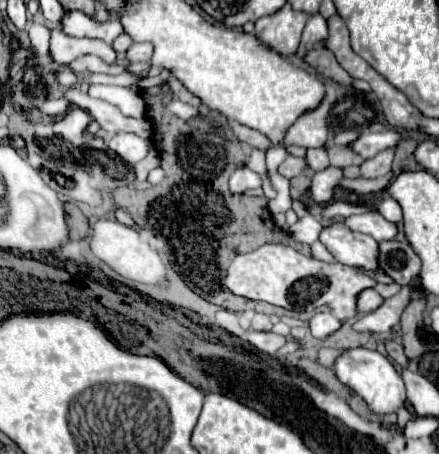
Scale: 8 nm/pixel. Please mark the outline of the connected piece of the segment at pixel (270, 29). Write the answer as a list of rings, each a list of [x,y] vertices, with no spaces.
[[[287,3],[277,13],[255,21],[255,35],[271,49],[283,53],[285,57],[293,57],[299,47],[301,31],[305,27],[307,17],[307,13],[293,11],[293,7]]]

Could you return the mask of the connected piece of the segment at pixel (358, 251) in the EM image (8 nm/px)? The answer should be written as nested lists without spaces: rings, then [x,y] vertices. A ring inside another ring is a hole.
[[[333,221],[331,225],[323,227],[319,241],[327,247],[327,251],[341,263],[361,269],[363,273],[371,275],[379,283],[393,283],[377,263],[377,241],[367,237],[365,233],[351,231],[343,221]]]

